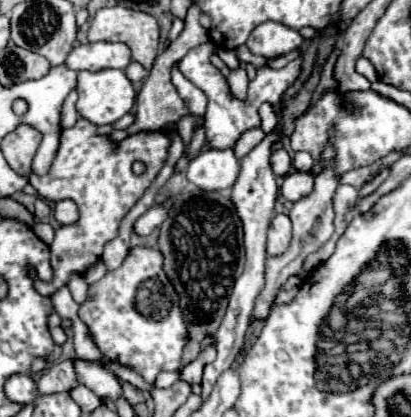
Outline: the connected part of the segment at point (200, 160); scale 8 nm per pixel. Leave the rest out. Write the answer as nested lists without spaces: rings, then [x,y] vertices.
[[[203,149],[187,167],[187,179],[205,191],[221,191],[233,187],[239,175],[239,161],[231,149]]]

